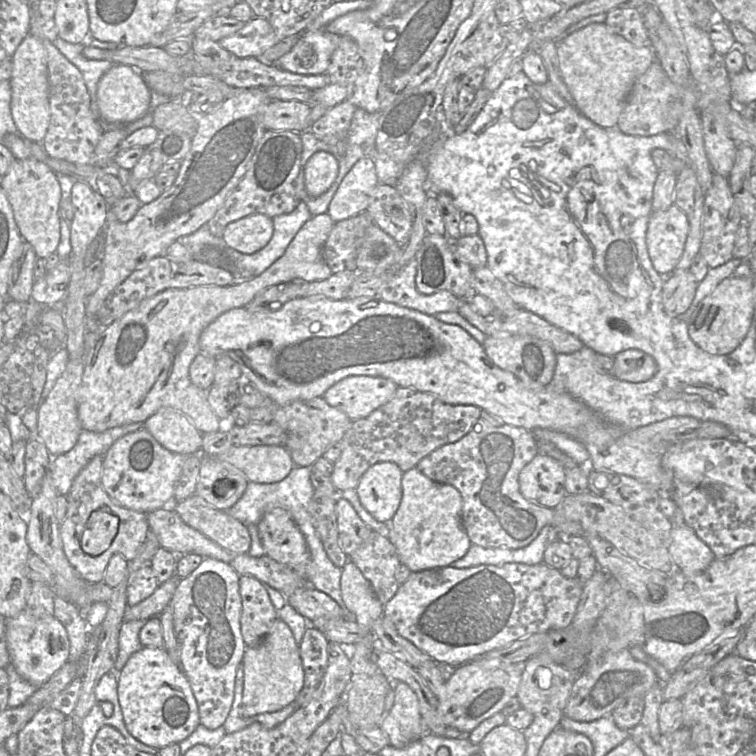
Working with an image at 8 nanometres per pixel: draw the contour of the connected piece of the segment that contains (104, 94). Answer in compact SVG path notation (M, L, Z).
M113 64L97 85L96 103L102 119L109 123L131 123L150 109L151 90L141 72L126 64Z

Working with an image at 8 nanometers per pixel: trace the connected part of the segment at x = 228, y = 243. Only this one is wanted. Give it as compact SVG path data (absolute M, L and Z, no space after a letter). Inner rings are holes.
M253 214L228 224L221 239L227 249L250 255L269 243L273 231L273 218Z

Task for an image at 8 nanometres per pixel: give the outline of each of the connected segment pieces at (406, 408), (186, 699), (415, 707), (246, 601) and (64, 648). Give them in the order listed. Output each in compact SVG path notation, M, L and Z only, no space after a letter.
M398 387L384 405L366 418L352 422L341 440L341 456L333 463L332 483L341 493L355 489L366 470L378 462L393 462L403 472L415 468L433 450L466 435L479 421L481 411L473 405L450 405L431 394Z
M143 647L117 673L117 694L128 732L141 743L161 749L186 739L200 725L190 684L164 648Z
M404 682L395 683L395 699L380 728L389 737L389 745L404 748L425 733L419 702L414 691Z
M244 575L239 579L242 602L240 626L246 647L256 645L269 632L276 618L266 586L258 579Z
M23 609L17 616L6 619L5 638L11 663L18 674L36 688L47 682L68 661L68 634L53 615L38 618Z

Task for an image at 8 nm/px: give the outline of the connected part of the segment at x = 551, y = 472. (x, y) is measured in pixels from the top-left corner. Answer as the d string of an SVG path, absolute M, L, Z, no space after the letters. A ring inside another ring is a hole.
M537 454L518 477L522 496L547 508L555 508L567 495L565 481L565 468L545 454Z

